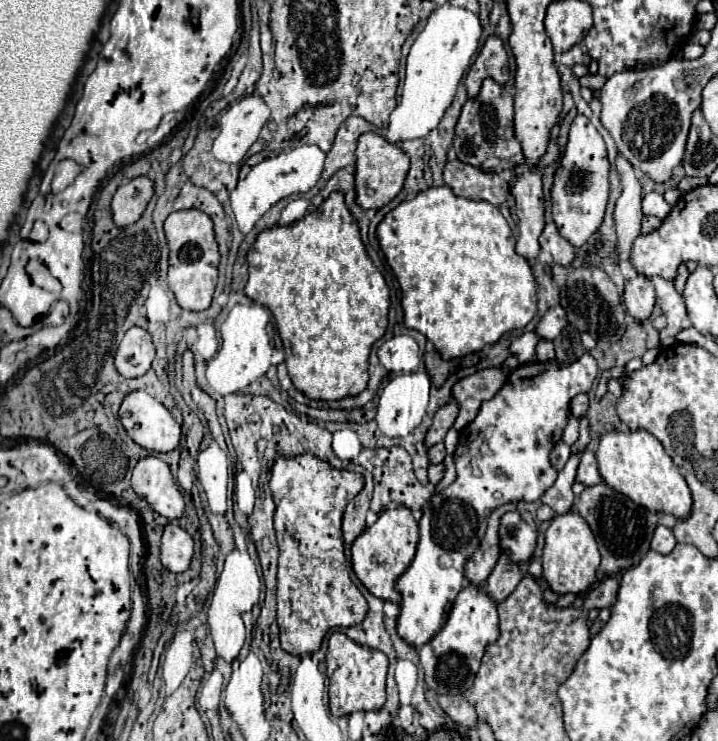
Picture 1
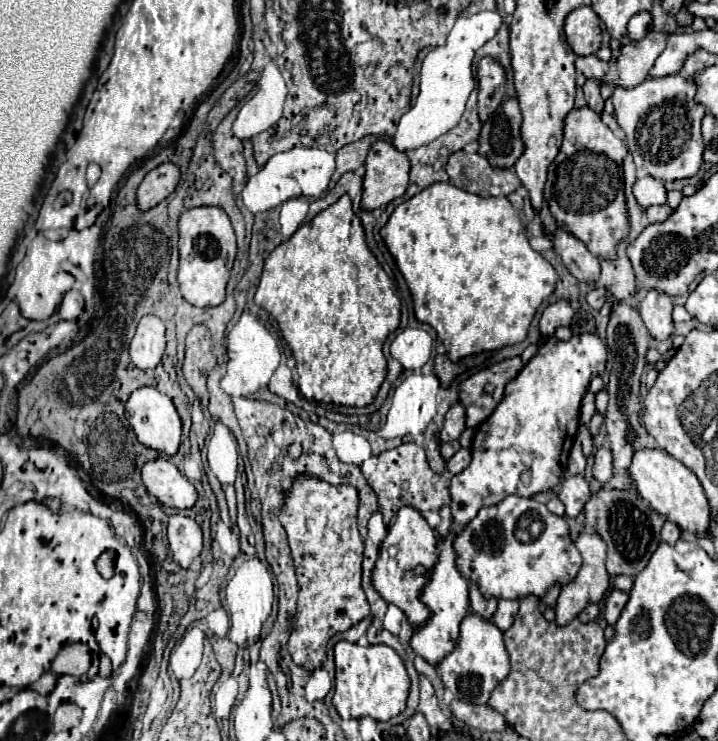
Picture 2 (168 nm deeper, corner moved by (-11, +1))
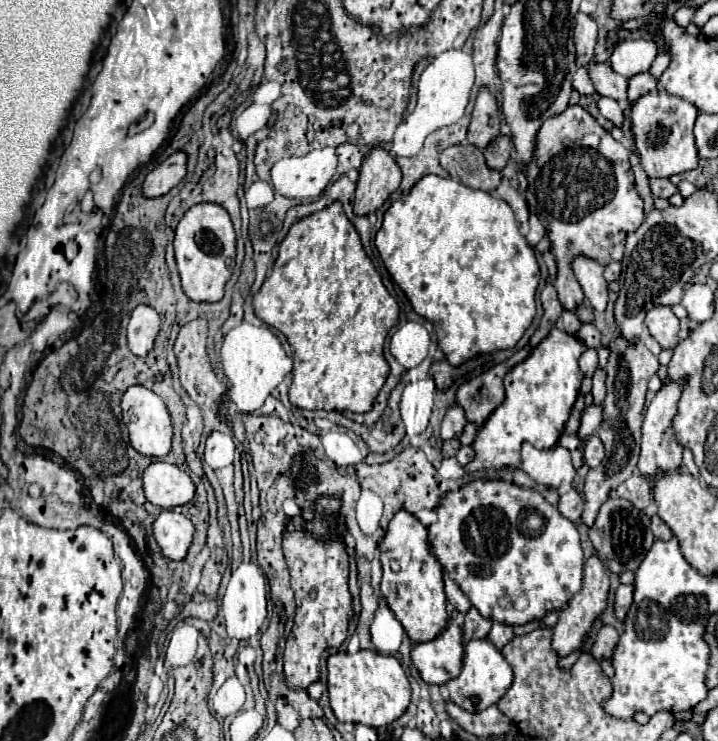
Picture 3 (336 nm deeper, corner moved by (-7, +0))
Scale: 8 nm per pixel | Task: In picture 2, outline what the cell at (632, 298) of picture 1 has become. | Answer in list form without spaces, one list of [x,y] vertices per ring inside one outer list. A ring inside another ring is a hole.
[[[648,291],[642,301],[640,315],[654,339],[668,339],[674,335],[674,321],[672,321],[672,299],[664,293]]]

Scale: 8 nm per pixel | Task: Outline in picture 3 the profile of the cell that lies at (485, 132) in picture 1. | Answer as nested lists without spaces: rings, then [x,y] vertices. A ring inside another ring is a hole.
[[[498,134],[484,150],[484,158],[490,168],[502,170],[512,156],[512,138],[508,134]]]

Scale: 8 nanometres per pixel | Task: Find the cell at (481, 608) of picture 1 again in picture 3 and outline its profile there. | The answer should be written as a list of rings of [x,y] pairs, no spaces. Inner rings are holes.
[[[482,638],[482,640],[470,640],[464,646],[462,672],[460,672],[460,676],[448,680],[444,686],[448,688],[450,700],[454,704],[458,704],[460,708],[464,708],[468,712],[478,712],[478,710],[484,710],[484,708],[496,704],[510,684],[512,684],[512,668],[500,654],[500,650],[496,646],[492,646],[492,642],[488,642],[488,638]]]

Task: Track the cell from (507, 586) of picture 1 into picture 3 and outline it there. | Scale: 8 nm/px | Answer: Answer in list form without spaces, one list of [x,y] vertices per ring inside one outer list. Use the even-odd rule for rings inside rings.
[[[494,622],[494,624],[492,624],[492,630],[490,630],[490,634],[488,634],[488,640],[490,640],[496,648],[502,648],[502,646],[508,644],[512,638],[514,638],[512,626],[500,626],[500,622]]]

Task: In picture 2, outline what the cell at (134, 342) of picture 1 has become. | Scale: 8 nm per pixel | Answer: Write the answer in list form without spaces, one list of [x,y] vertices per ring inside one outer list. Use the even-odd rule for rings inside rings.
[[[144,315],[138,321],[136,333],[130,341],[130,359],[138,369],[154,369],[166,347],[164,323],[156,315]]]

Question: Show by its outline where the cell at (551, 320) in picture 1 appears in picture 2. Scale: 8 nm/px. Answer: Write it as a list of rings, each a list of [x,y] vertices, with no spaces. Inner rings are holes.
[[[596,288],[587,294],[586,300],[590,307],[592,307],[595,310],[600,310],[603,307],[604,303],[606,302],[606,297],[607,297],[606,289]]]

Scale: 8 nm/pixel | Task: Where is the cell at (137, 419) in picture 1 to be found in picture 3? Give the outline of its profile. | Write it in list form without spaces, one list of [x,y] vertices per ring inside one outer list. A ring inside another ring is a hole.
[[[130,386],[122,396],[122,420],[130,432],[130,444],[144,456],[164,458],[172,450],[172,422],[164,400],[146,386]]]

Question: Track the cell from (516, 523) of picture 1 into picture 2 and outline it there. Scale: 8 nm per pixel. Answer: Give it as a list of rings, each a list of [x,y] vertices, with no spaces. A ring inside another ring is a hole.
[[[508,495],[496,505],[482,507],[478,515],[456,535],[454,551],[460,573],[470,583],[476,583],[486,599],[524,599],[528,595],[542,599],[550,587],[572,581],[582,565],[582,557],[570,537],[570,529],[564,517],[550,513],[544,503],[532,497],[518,495]]]

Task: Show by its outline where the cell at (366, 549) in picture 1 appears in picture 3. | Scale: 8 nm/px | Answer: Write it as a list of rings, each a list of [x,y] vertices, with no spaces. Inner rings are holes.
[[[398,510],[388,524],[388,532],[380,542],[380,550],[380,562],[384,570],[380,590],[388,602],[388,608],[394,612],[414,642],[428,642],[436,638],[448,622],[448,610],[442,566],[430,552],[428,530],[410,512]]]

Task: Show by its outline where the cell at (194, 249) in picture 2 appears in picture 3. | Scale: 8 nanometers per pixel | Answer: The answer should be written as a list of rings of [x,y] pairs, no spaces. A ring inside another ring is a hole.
[[[210,202],[192,206],[178,222],[174,250],[184,294],[194,302],[218,302],[224,296],[224,286],[236,258],[236,234],[228,212]]]

